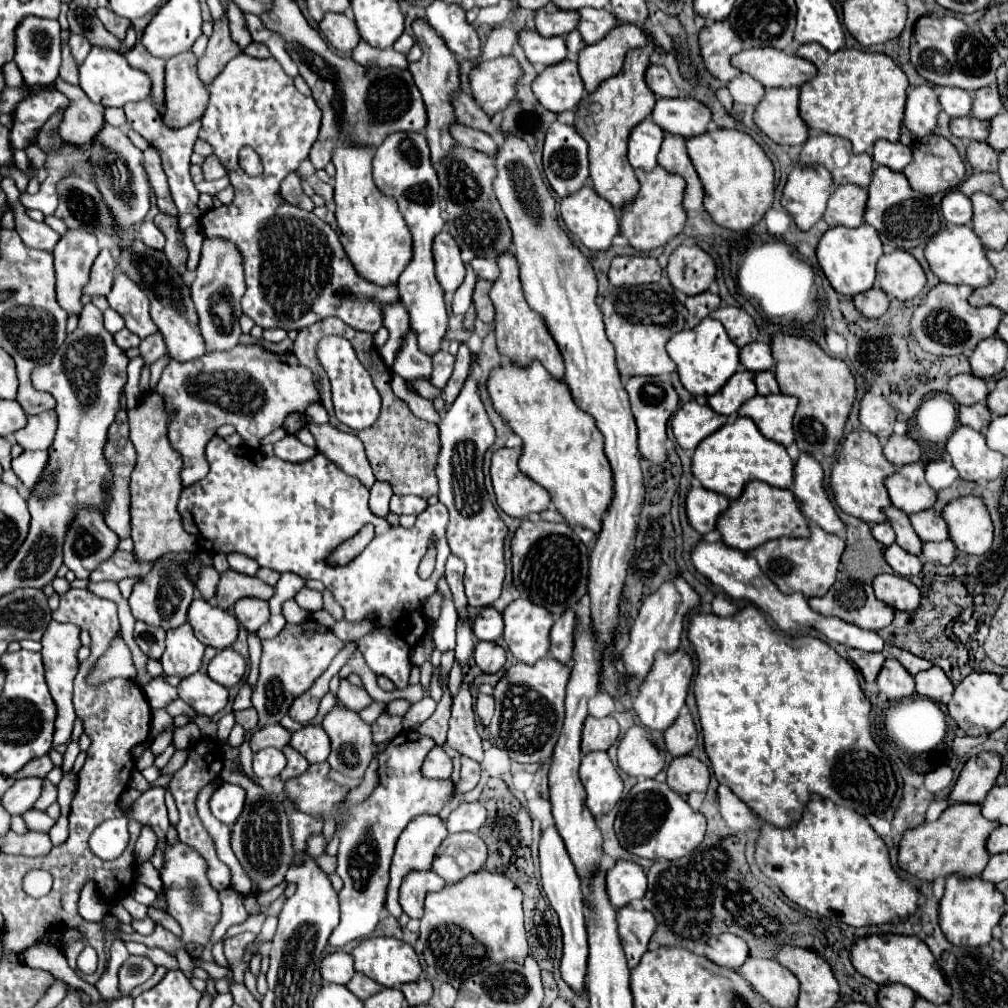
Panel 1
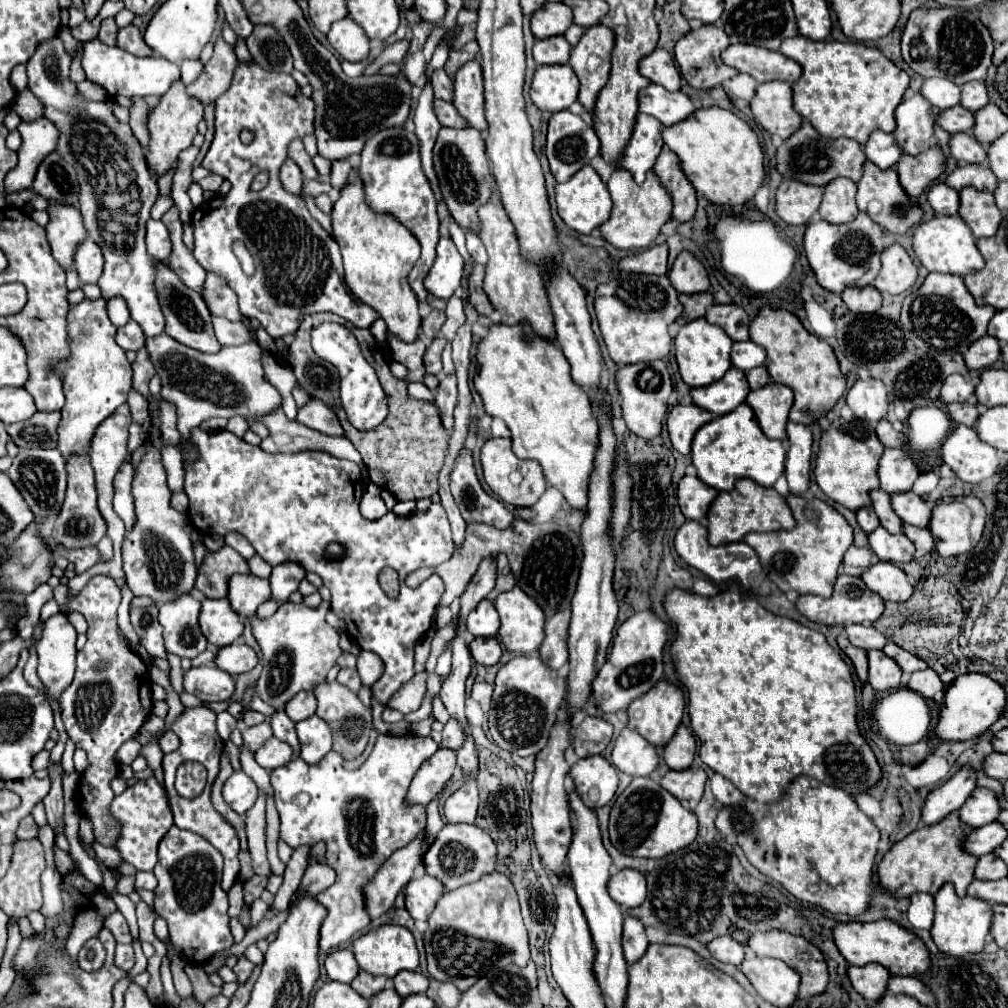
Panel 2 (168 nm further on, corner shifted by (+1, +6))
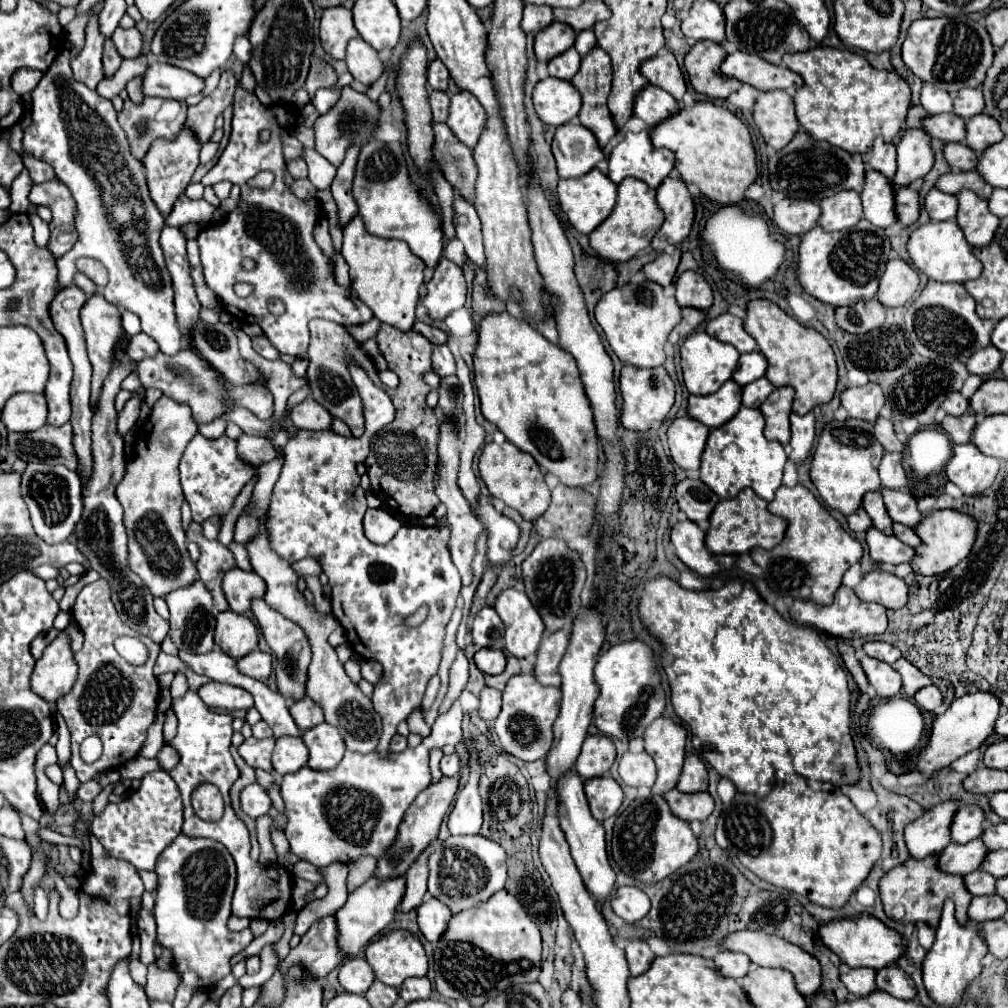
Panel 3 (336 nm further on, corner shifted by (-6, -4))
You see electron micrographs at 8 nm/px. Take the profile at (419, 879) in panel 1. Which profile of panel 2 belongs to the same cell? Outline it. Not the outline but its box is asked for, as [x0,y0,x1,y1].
[406,874,444,920]

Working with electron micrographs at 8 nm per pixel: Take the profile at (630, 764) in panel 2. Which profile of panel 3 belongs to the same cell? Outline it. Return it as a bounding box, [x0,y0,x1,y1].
[619,752,655,786]

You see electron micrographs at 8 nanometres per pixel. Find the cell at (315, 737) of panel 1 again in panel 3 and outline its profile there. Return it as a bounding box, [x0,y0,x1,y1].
[301,722,345,770]

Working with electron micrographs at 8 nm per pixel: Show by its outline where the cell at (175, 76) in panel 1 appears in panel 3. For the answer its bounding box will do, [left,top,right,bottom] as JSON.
[145,124,201,214]

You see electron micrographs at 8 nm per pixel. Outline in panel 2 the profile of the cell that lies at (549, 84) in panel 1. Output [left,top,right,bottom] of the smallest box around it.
[530,66,578,112]

